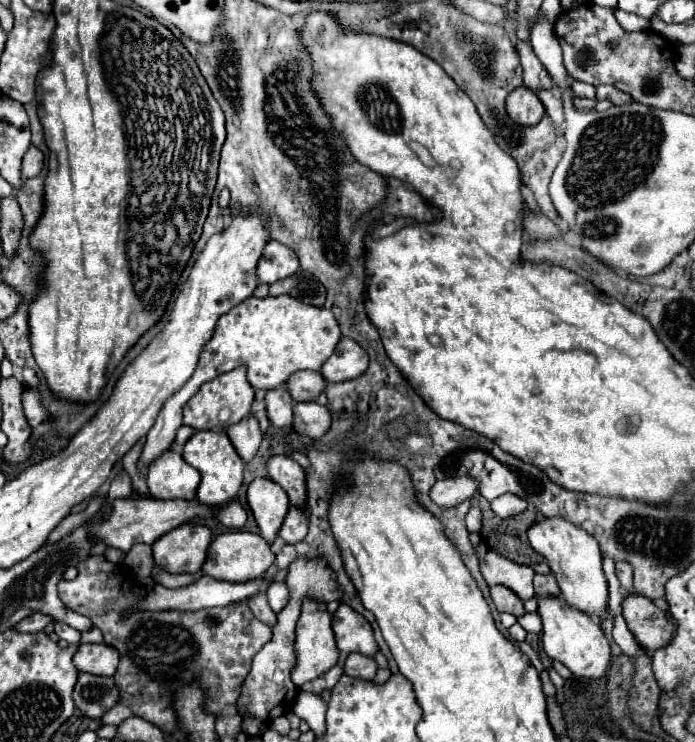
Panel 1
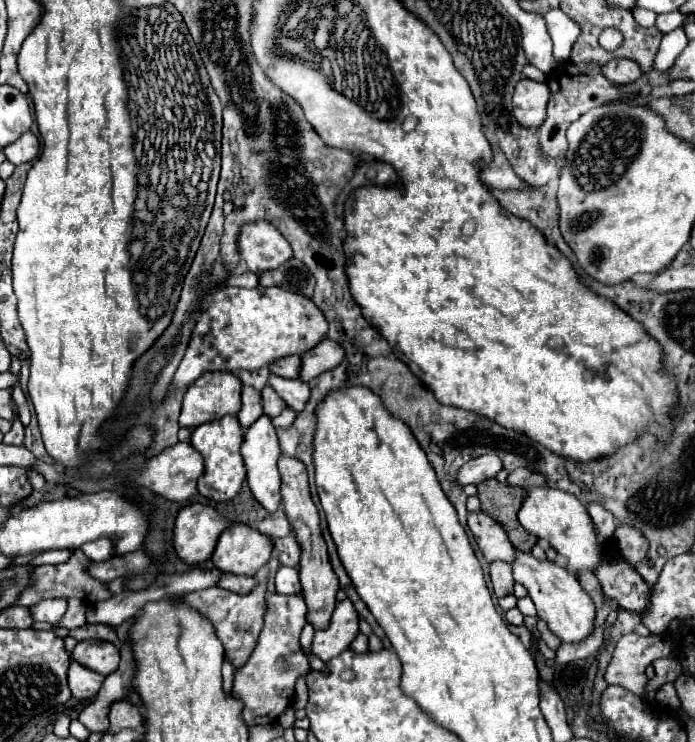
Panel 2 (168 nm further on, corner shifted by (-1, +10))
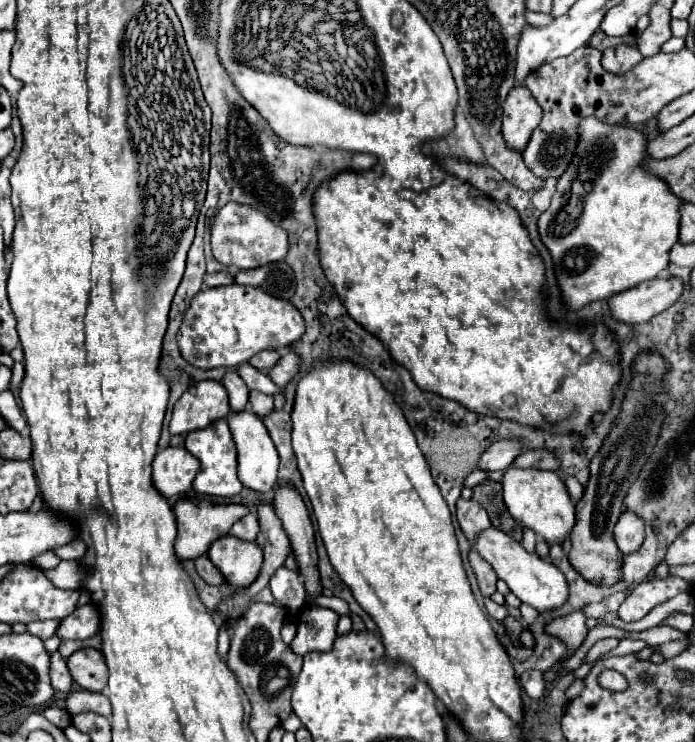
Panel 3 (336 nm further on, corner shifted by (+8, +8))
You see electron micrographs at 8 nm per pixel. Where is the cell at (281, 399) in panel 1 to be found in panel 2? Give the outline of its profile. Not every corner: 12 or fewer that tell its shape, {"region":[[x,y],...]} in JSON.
{"region":[[270,385],[262,389],[262,405],[268,417],[286,409],[280,395]]}

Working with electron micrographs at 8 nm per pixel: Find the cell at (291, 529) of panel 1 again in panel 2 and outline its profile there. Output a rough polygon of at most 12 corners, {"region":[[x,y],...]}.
{"region":[[284,509],[256,523],[256,529],[278,539],[292,533]]}

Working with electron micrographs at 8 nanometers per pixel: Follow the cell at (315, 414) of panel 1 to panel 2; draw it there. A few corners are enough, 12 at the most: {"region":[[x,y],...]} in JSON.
{"region":[[270,375],[268,383],[296,413],[310,397],[308,383]]}

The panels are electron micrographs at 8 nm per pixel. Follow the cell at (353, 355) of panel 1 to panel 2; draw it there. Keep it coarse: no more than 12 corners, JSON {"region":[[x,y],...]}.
{"region":[[324,339],[302,355],[300,379],[310,381],[334,369],[344,349]]}

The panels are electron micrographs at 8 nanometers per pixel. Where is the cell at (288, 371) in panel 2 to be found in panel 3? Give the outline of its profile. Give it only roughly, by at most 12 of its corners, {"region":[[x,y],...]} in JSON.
{"region":[[261,351],[249,359],[259,371],[273,367],[279,359],[277,351]]}

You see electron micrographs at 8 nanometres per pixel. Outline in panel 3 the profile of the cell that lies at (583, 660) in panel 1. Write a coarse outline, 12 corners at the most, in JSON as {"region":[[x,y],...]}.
{"region":[[497,527],[471,547],[523,603],[561,607],[569,587],[553,563]]}

